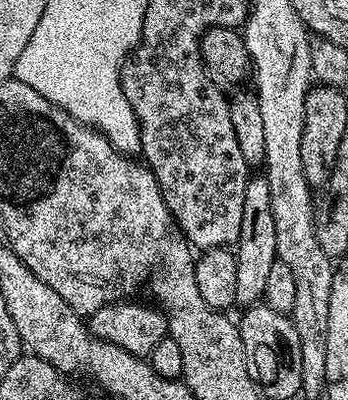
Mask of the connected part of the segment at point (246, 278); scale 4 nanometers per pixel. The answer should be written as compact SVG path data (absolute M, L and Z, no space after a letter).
M263 175L248 178L246 199L242 203L242 231L234 252L238 263L238 295L236 305L247 307L264 301L266 283L276 262L277 235L274 228L274 211L270 209L270 183Z

